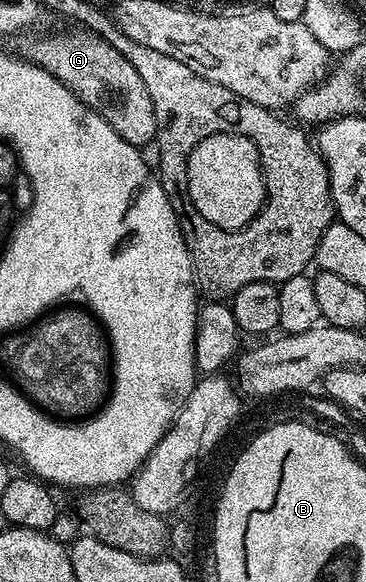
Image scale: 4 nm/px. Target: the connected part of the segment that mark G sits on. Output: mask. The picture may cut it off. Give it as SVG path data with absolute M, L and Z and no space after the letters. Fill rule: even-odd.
M71 29L68 34L51 34L48 38L24 37L22 57L57 76L57 80L68 86L90 110L98 112L121 140L140 148L152 145L157 132L157 116L145 84L141 76L137 76L137 68L133 68L117 48L90 30Z

